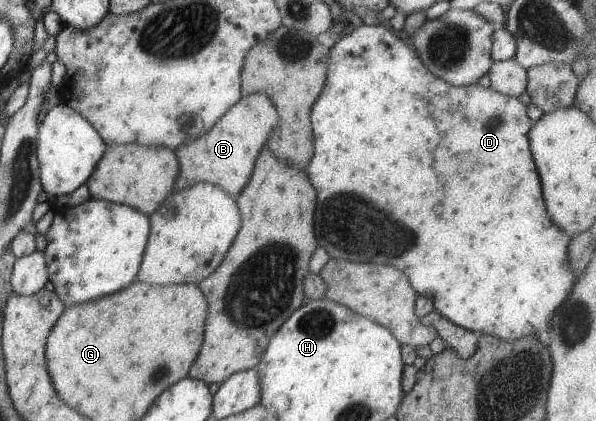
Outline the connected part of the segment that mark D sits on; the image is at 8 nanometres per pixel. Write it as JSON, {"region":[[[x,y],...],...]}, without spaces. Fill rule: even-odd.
{"region":[[[386,23],[358,26],[347,36],[341,36],[329,48],[325,84],[317,100],[313,102],[309,114],[313,130],[313,156],[307,164],[307,178],[317,192],[315,216],[313,216],[317,245],[327,250],[326,254],[333,259],[383,266],[389,264],[399,268],[403,274],[407,274],[408,282],[416,295],[427,296],[433,302],[434,311],[439,316],[463,330],[490,335],[506,342],[512,342],[529,334],[537,336],[549,328],[547,326],[549,320],[553,318],[559,304],[565,300],[569,290],[573,288],[575,278],[567,266],[569,234],[557,230],[547,218],[541,196],[541,184],[533,156],[529,152],[528,132],[533,124],[527,117],[526,107],[517,97],[504,96],[477,83],[457,87],[437,79],[423,67],[413,50],[397,38],[396,32],[389,29],[391,28]],[[447,166],[455,170],[443,174],[441,170]],[[341,194],[365,196],[373,204],[365,204],[365,198],[333,198]],[[403,254],[407,254],[407,260],[401,260]]]}

